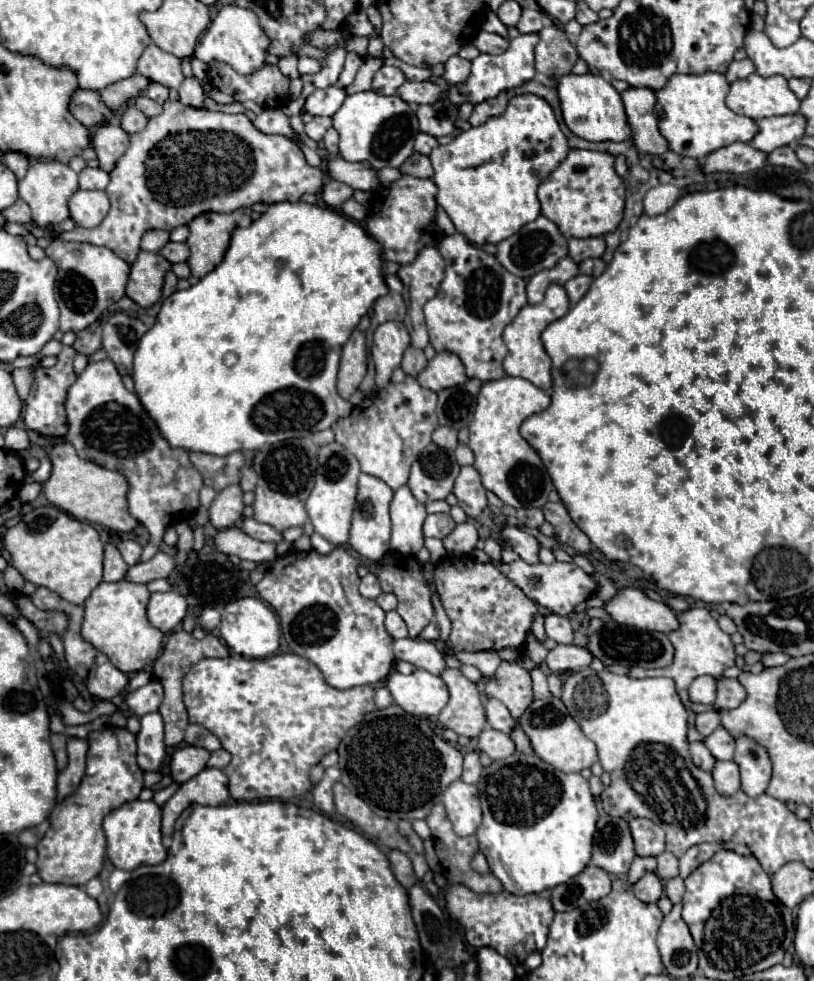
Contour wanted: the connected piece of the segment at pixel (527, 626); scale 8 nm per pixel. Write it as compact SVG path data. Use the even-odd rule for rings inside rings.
M445 557L435 567L435 585L445 613L451 619L449 641L461 651L489 651L505 647L525 647L525 637L531 631L537 605L523 591L509 583L497 565L477 563L473 557Z

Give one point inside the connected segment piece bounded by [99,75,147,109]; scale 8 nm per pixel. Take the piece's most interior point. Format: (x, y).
(118, 93)

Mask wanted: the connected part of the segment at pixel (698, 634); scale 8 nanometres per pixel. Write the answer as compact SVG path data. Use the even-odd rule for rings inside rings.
M693 607L685 613L679 613L677 615L681 627L673 633L669 633L669 639L671 643L675 645L675 659L669 667L657 668L657 669L645 669L635 665L633 667L633 678L653 678L653 677L666 677L673 679L675 685L677 685L677 693L683 701L683 705L695 713L701 713L701 711L709 711L711 707L709 705L693 705L689 701L689 695L687 695L687 689L691 685L693 679L697 679L697 673L713 673L713 665L721 665L721 673L727 669L727 667L733 667L735 665L735 651L733 651L733 643L731 643L731 637L719 629L717 621L709 615L707 609L703 607Z

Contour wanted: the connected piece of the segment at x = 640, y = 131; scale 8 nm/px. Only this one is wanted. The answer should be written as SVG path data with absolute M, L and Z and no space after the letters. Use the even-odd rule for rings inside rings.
M647 87L643 89L627 89L621 93L625 113L629 119L629 127L633 127L631 143L635 145L637 153L643 155L661 155L669 149L667 139L659 133L657 123L659 117L655 115L655 93Z

